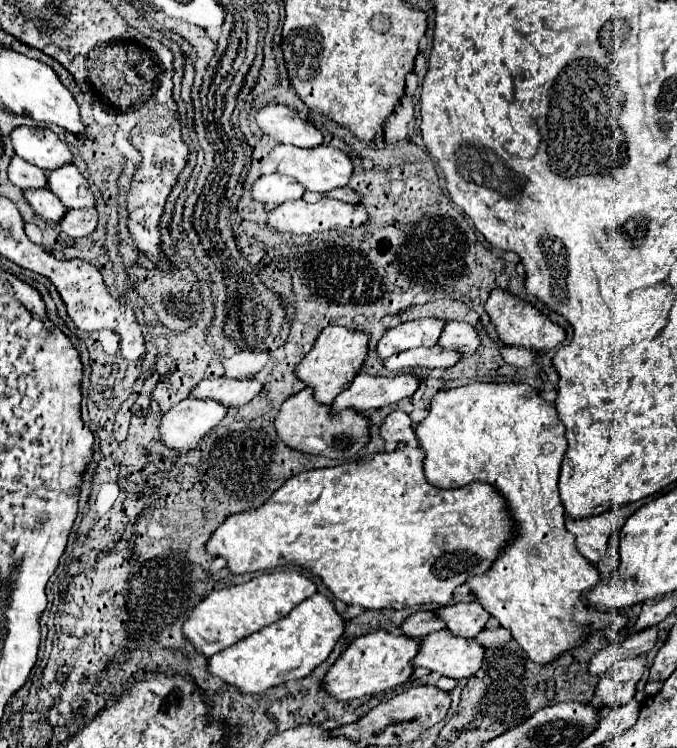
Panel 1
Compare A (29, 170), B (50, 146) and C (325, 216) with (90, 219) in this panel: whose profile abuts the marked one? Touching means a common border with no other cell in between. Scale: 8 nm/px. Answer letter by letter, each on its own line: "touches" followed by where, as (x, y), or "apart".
A: apart
B: apart
C: apart

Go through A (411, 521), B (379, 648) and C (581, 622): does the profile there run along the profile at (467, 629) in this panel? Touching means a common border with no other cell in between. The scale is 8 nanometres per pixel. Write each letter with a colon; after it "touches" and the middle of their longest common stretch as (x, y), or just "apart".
A: touches (445, 605)
B: apart
C: touches (483, 607)

